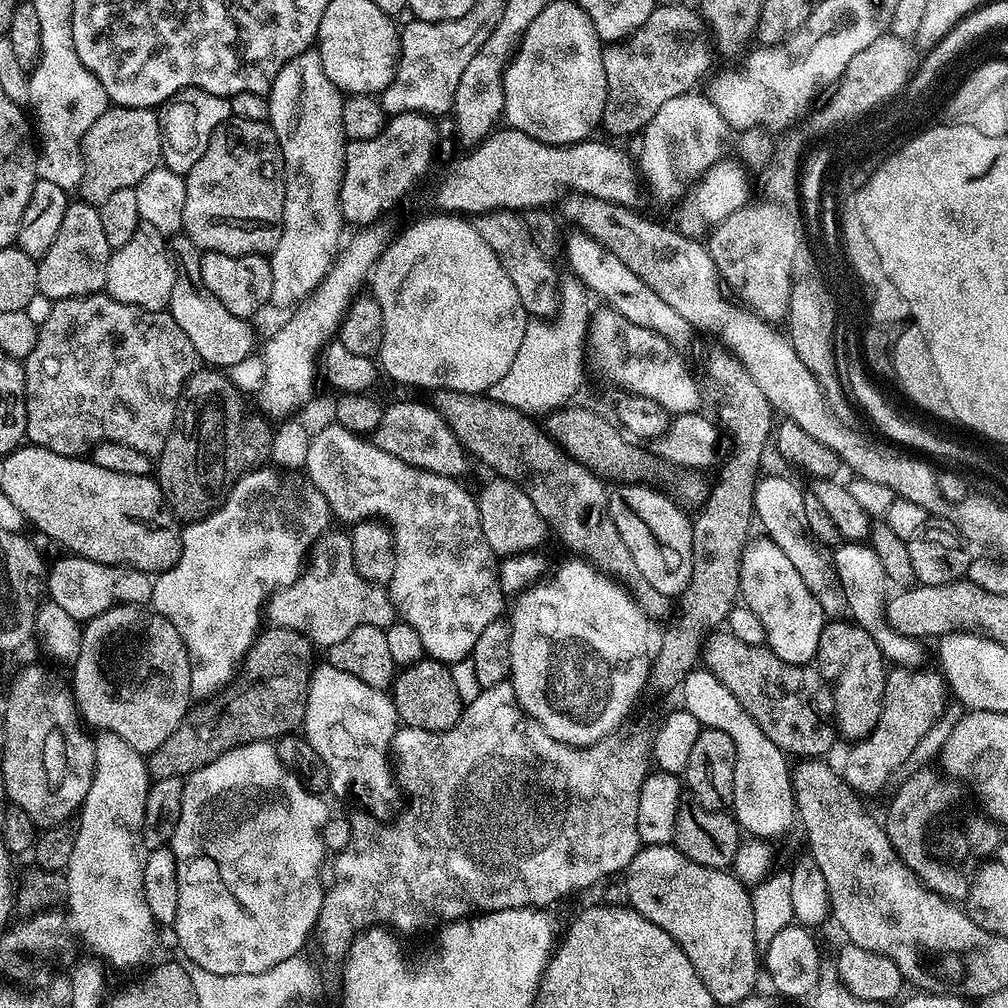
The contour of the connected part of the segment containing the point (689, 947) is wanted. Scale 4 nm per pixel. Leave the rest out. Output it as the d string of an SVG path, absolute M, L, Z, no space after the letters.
M654 844L641 847L640 853L628 863L622 879L624 879L624 888L628 891L627 903L638 914L642 914L650 922L654 922L654 926L666 930L666 934L670 934L670 938L674 938L674 942L678 942L682 954L686 954L686 958L690 958L690 966L694 966L698 978L702 978L702 986L706 986L706 990L710 990L710 994L716 999L717 1005L731 1006L734 1002L742 1002L742 998L751 996L757 991L756 964L758 968L758 953L754 940L754 910L751 908L752 893L731 871L722 868L707 868L698 862L694 862L690 858L686 858L674 846Z

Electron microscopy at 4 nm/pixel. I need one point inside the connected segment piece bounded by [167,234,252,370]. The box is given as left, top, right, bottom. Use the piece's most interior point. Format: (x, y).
(221, 340)

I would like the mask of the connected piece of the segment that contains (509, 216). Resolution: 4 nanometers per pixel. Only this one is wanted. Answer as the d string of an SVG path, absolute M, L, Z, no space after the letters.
M495 210L479 213L474 223L478 234L482 234L482 242L494 250L506 274L510 274L510 282L514 282L514 290L518 290L518 298L522 298L522 306L529 317L547 317L558 304L558 275L552 269L553 261L534 246L534 238L530 238L530 230L526 230L523 219L512 210Z

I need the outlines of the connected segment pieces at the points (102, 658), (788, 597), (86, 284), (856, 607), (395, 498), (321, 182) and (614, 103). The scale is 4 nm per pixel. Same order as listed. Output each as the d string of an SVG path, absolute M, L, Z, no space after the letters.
M120 604L106 610L83 625L80 649L74 661L70 687L83 723L89 729L113 731L124 738L134 750L151 754L178 730L190 707L192 696L192 665L186 646L174 626L151 607Z
M767 538L749 539L742 550L740 558L740 596L743 603L754 614L758 614L758 622L764 627L766 647L782 662L811 665L816 659L818 638L826 623L822 606L818 606L818 598L806 590L806 582L794 570L790 558L782 554L782 550Z
M83 202L69 203L50 250L46 250L46 254L39 257L37 293L41 297L45 296L48 302L103 293L106 266L113 251L110 242L106 242L99 207Z
M844 542L831 553L832 565L836 568L838 578L842 582L842 590L846 594L847 615L859 624L878 646L889 665L898 668L919 669L924 660L924 648L919 639L914 636L904 636L903 633L888 625L886 615L886 581L882 562L878 562L878 554L874 554L871 546L864 542Z
M329 422L320 433L313 435L308 442L308 453L306 454L306 462L304 463L306 475L312 484L326 498L329 513L333 517L336 516L340 520L348 520L347 522L383 522L390 529L392 534L392 549L396 557L394 558L394 574L392 581L386 586L388 598L391 607L396 609L399 619L406 621L410 626L414 626L414 630L418 630L418 634L422 638L422 646L425 653L431 659L440 660L443 664L453 666L460 660L469 659L474 650L474 642L478 642L482 630L486 630L486 626L490 626L490 622L501 619L506 601L505 592L500 585L500 569L498 567L498 557L495 552L490 550L490 546L486 542L486 538L482 534L482 522L480 521L480 511L476 505L477 497L472 496L466 489L460 485L459 479L443 476L442 474L434 474L430 470L422 470L410 466L406 462L402 462L398 458L394 458L394 454L386 454L386 450L378 450L378 446L374 446L371 439L348 433L341 424Z
M309 50L298 54L274 78L268 97L268 115L280 143L284 159L284 225L278 246L270 253L272 261L271 303L291 309L311 295L322 282L329 265L336 259L342 244L340 231L346 221L340 209L340 191L344 177L344 146L346 137L342 130L342 93L326 78L319 51Z
M657 5L646 22L642 24L629 36L628 39L617 44L610 44L605 47L603 54L603 65L606 73L607 100L603 108L603 118L601 120L604 130L616 136L624 136L634 132L639 133L643 127L653 121L660 111L667 107L672 98L680 96L682 93L693 91L696 82L707 72L710 66L710 46L704 39L706 36L706 25L703 17L693 8L686 6L663 6Z

